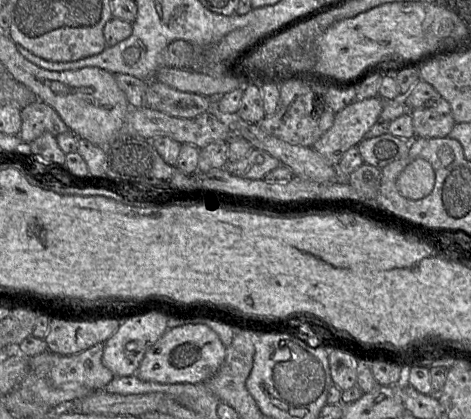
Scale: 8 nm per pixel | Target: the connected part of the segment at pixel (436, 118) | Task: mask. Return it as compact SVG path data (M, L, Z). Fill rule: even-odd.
M443 98L411 112L415 138L444 138L455 126L450 104Z

